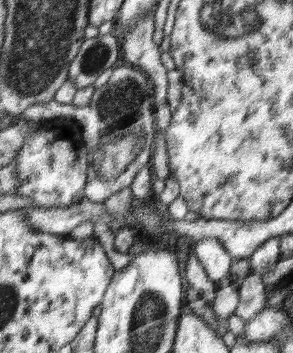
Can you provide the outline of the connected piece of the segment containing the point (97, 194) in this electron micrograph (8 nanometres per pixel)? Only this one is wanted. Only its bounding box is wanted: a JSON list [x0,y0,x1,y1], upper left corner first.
[21,65,154,202]

